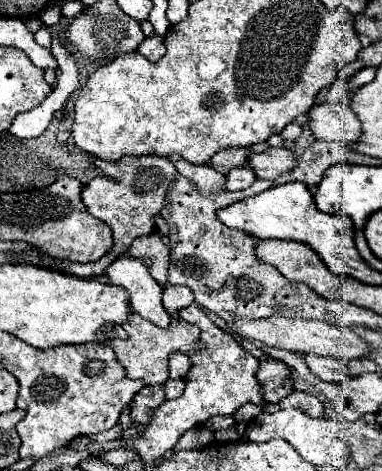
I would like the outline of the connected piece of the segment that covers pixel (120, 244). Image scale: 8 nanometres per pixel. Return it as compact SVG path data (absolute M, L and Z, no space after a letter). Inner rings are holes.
M138 156L138 158L122 158L118 162L106 162L100 158L94 158L94 164L98 168L104 170L106 176L102 178L94 178L84 190L82 190L82 200L86 204L86 210L106 222L112 230L114 236L114 246L108 254L104 254L100 260L96 262L88 262L82 266L76 266L72 260L54 260L54 268L80 276L80 278L94 278L104 274L104 270L122 254L128 252L130 244L138 238L138 236L146 236L152 234L156 230L154 226L154 216L160 212L160 208L164 206L164 194L166 194L168 184L174 180L174 176L178 174L174 164L170 164L168 158L158 158L158 156ZM118 180L118 182L116 182ZM122 184L124 186L122 186ZM140 192L144 192L140 193ZM100 196L112 196L112 200L118 200L120 204L100 204Z

